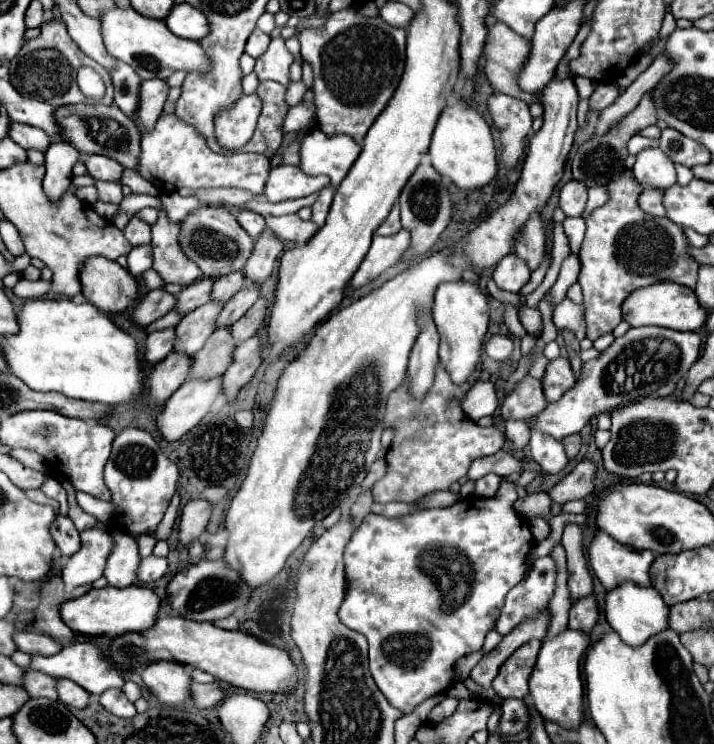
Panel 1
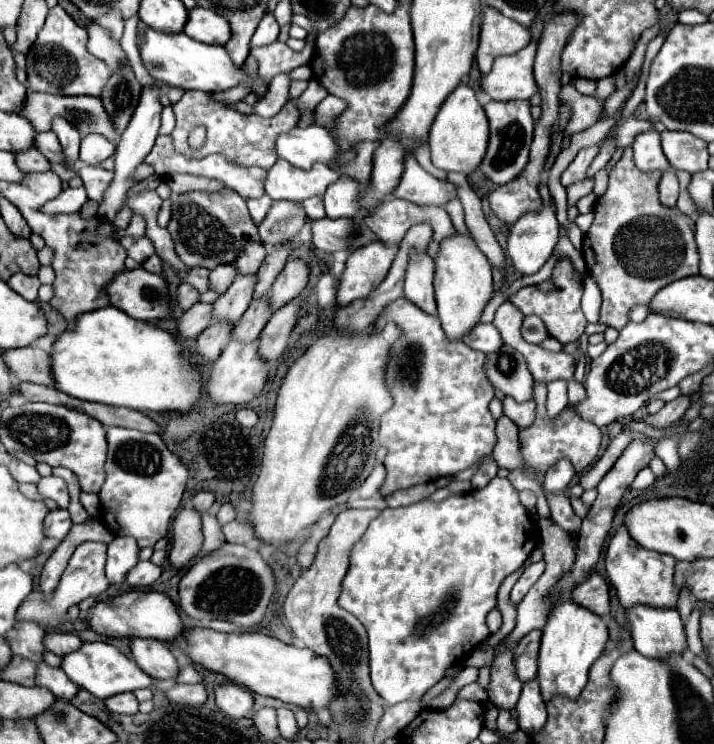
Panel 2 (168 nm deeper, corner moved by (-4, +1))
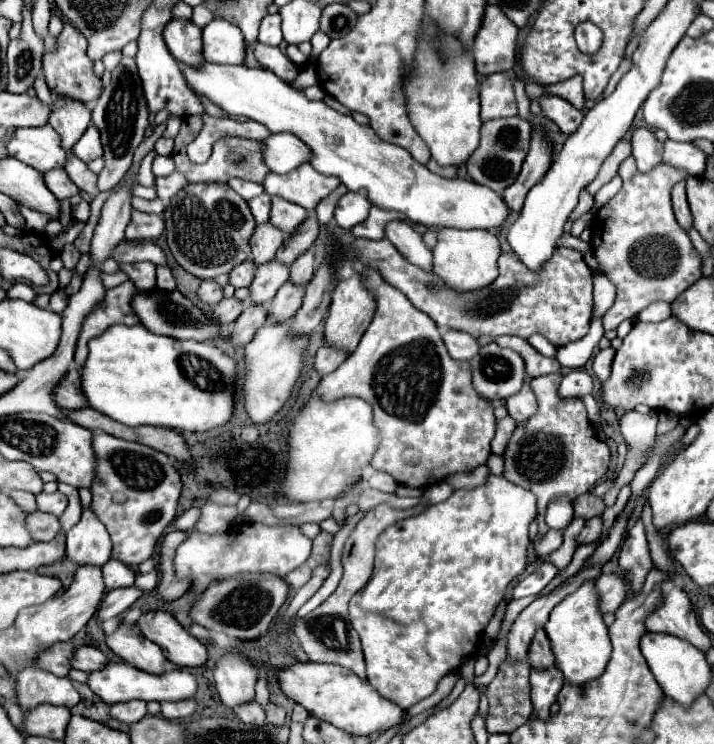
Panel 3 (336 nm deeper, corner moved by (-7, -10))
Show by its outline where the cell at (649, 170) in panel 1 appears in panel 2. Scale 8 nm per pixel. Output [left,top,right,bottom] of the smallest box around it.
[633,132,671,172]

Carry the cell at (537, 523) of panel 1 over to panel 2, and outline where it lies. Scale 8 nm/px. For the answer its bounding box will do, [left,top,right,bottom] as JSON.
[509,382,601,517]

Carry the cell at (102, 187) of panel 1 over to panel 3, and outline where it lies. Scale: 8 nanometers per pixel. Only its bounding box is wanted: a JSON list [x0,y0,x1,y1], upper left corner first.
[92,57,148,193]

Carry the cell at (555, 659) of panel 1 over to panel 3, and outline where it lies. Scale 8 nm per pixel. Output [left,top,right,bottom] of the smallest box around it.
[544,581,612,685]

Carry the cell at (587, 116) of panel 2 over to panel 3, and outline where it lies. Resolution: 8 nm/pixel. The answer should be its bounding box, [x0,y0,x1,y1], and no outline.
[540,95,584,135]

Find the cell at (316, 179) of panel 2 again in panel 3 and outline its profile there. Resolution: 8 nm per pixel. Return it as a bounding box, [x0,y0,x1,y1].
[264,165,340,211]

